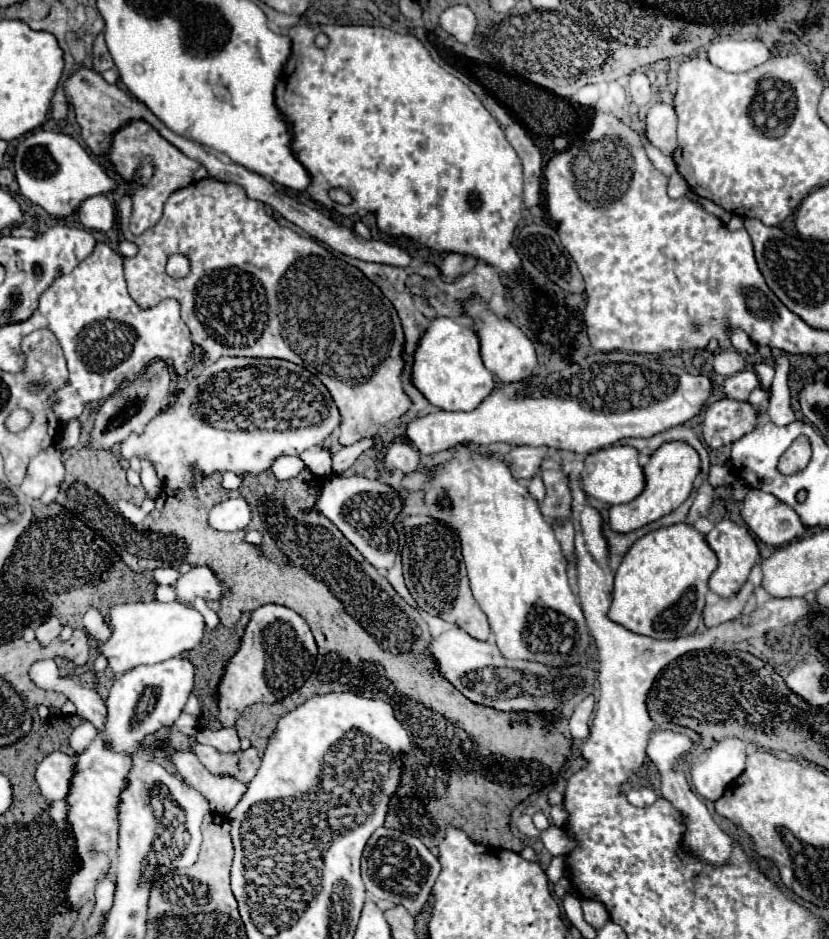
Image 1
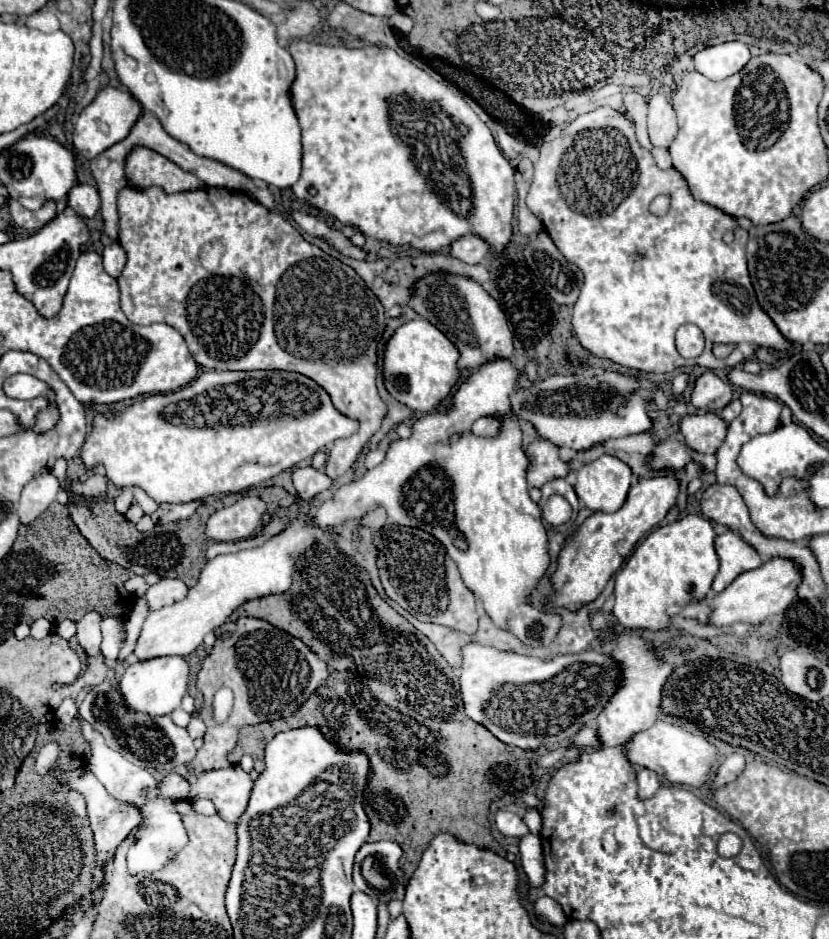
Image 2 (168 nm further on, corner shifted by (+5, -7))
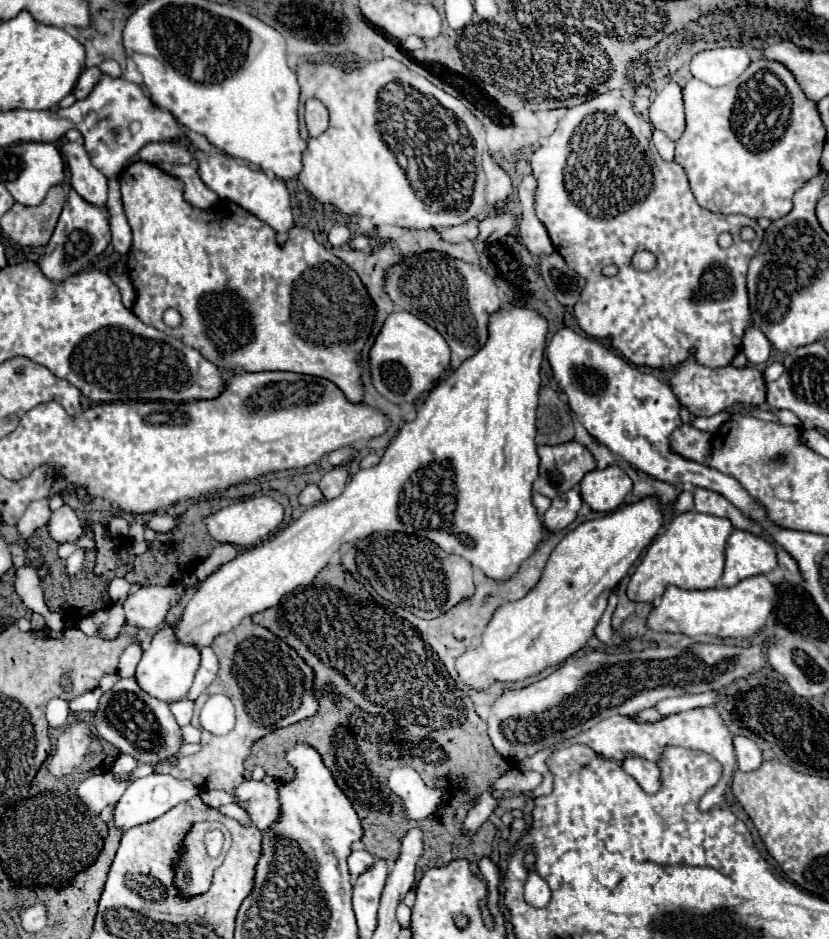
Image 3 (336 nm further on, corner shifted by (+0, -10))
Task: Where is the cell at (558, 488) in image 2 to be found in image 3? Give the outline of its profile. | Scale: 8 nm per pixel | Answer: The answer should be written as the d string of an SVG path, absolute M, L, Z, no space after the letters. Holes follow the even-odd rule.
M568 490L564 496L558 496L552 500L552 506L544 514L544 524L548 526L550 532L564 530L568 524L576 520L576 514L582 506L582 498L578 490Z

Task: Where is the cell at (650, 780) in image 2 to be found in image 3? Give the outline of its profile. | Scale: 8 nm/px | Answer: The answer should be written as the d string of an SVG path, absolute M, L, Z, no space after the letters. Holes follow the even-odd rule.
M626 758L622 760L622 768L648 792L654 794L660 788L660 770L654 762L644 758Z

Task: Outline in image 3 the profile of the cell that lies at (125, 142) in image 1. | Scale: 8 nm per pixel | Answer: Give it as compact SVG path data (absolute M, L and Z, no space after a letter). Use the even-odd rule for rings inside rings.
M158 164L162 170L166 170L168 174L180 178L184 182L184 198L200 208L200 210L210 210L220 198L216 192L212 192L198 176L196 168L194 166L170 166L170 164Z

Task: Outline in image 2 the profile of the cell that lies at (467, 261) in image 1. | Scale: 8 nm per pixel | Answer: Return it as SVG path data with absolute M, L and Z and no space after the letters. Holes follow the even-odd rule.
M471 233L467 237L461 237L459 241L455 241L449 249L451 257L461 259L463 263L469 263L469 265L481 263L487 253L489 253L489 245Z

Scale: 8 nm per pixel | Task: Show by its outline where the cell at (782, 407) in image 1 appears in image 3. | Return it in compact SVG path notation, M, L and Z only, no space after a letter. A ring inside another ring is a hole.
M748 326L744 332L744 340L742 340L742 352L746 354L750 364L762 364L770 356L770 344L758 328Z

